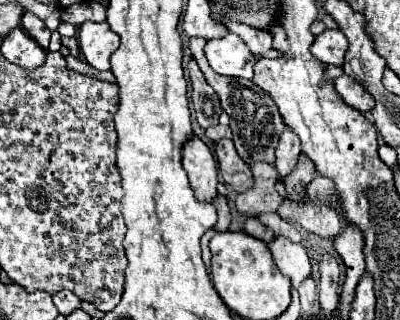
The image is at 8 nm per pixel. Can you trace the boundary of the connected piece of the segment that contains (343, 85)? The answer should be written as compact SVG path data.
M341 76L335 80L335 90L337 94L355 110L359 112L369 112L373 108L373 98L367 96L369 92L365 92L365 88L351 76Z

